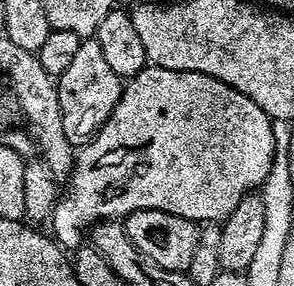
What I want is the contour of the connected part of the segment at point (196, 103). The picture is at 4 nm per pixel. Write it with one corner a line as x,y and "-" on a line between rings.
146,64
145,68
124,82
119,103
115,103
115,111
111,111
107,123
96,133
92,141
76,154
73,172
67,178
69,186
66,189
64,186
63,192
57,199
51,222
51,228
53,228
51,233
62,250
73,251
82,244
81,236
84,233
86,236
87,231
92,230
94,225
116,222
135,211
147,211
148,209
167,211
171,215
179,215
183,219
191,219
198,223
220,223
231,215
231,211
235,211
235,207
250,191
264,185
271,171
272,162
273,126
271,119
258,105
246,101
240,95
234,95
229,86
224,85
221,81
214,81
213,78
202,73
180,73
170,69
161,69
158,65

